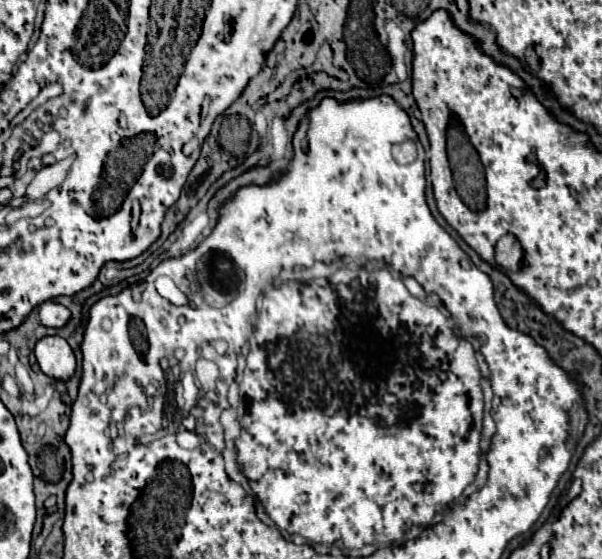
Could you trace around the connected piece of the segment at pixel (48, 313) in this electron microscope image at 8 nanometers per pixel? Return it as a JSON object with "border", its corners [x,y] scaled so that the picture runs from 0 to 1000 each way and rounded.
{"border":[[[75,538],[65,549],[65,571],[78,585],[105,585],[115,574],[115,567],[118,567],[115,553],[91,542],[91,538]]]}

